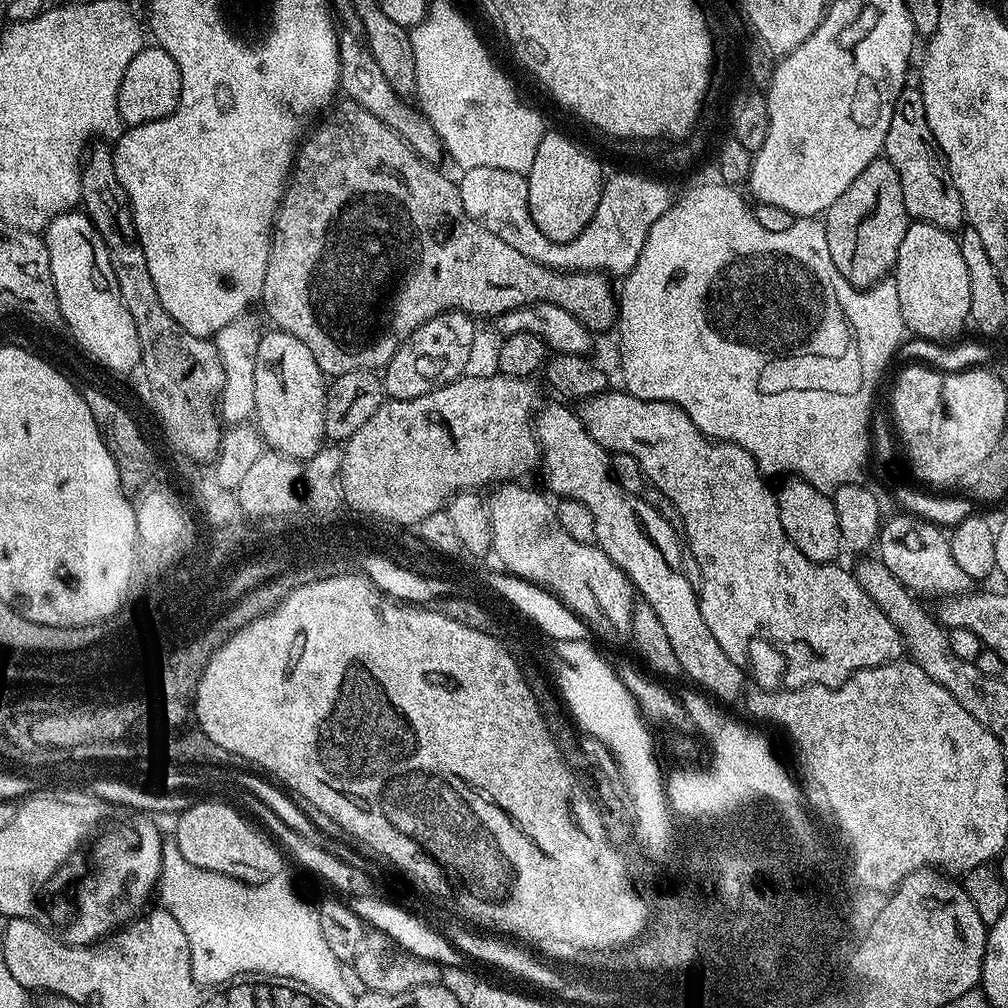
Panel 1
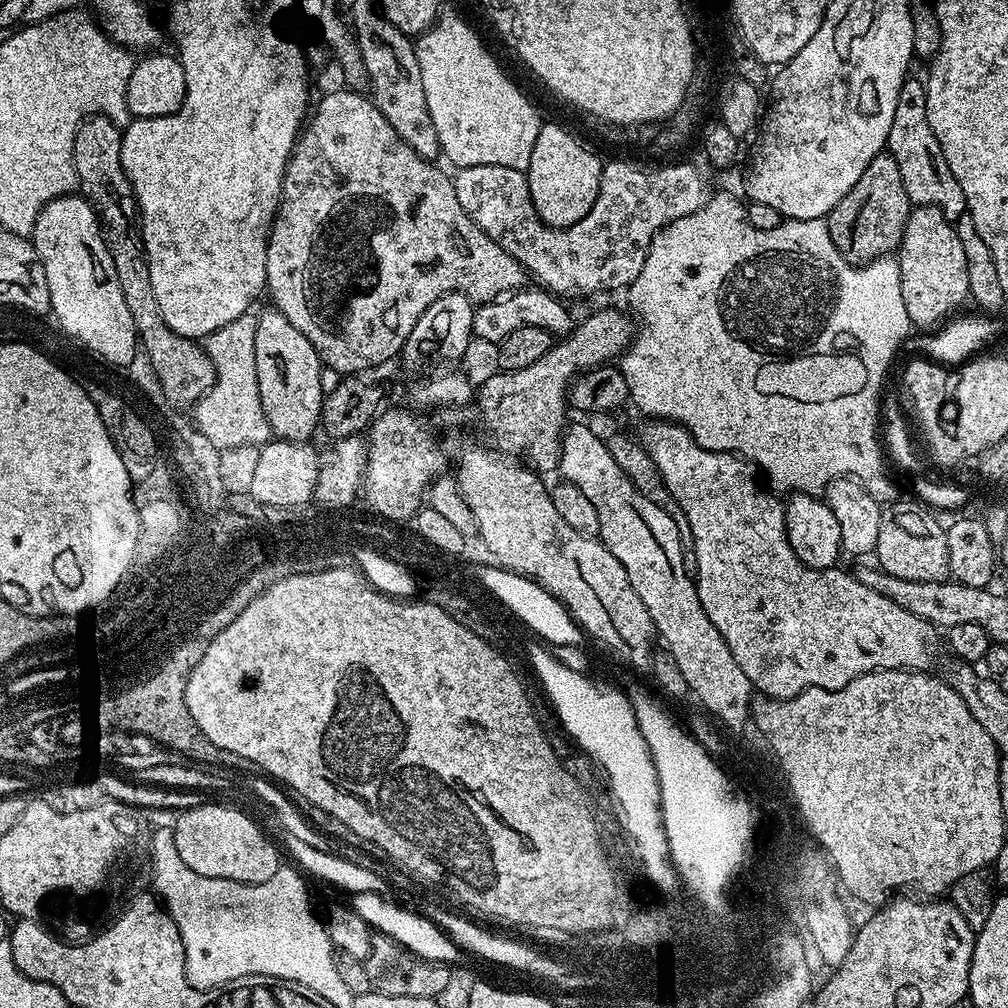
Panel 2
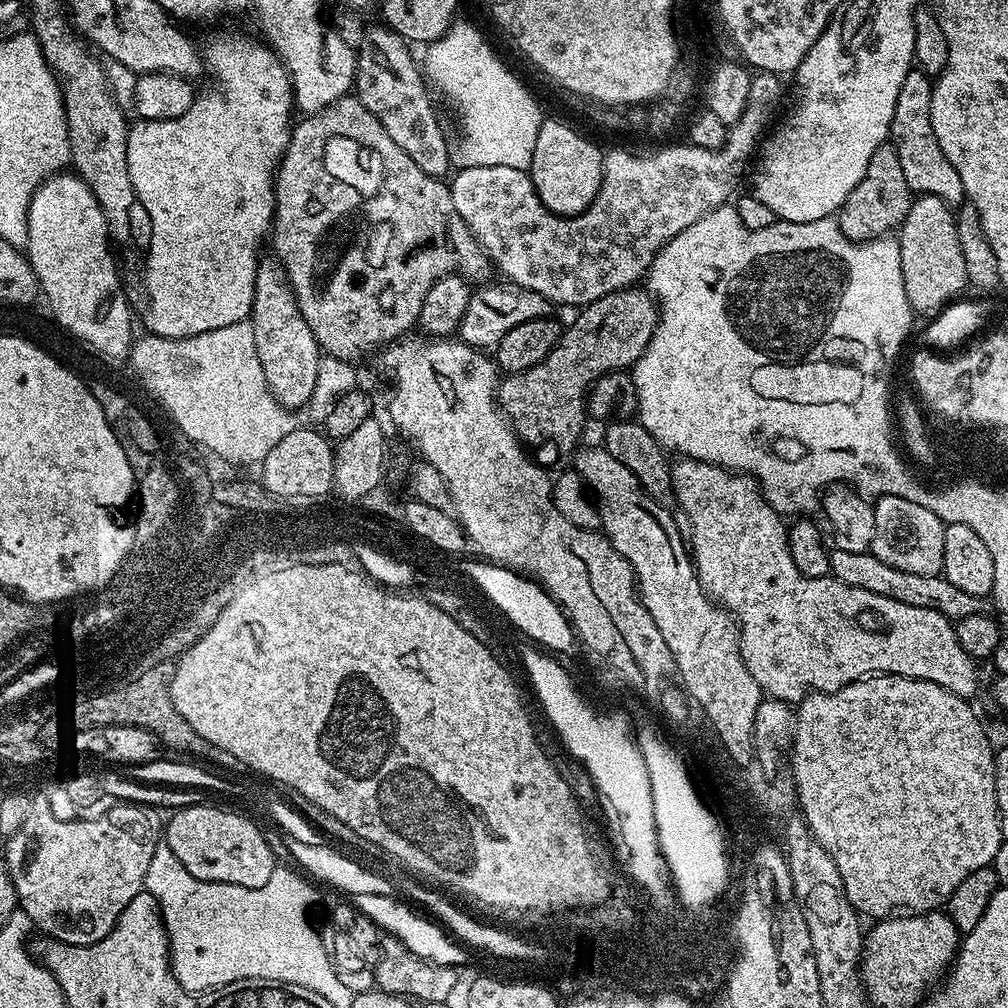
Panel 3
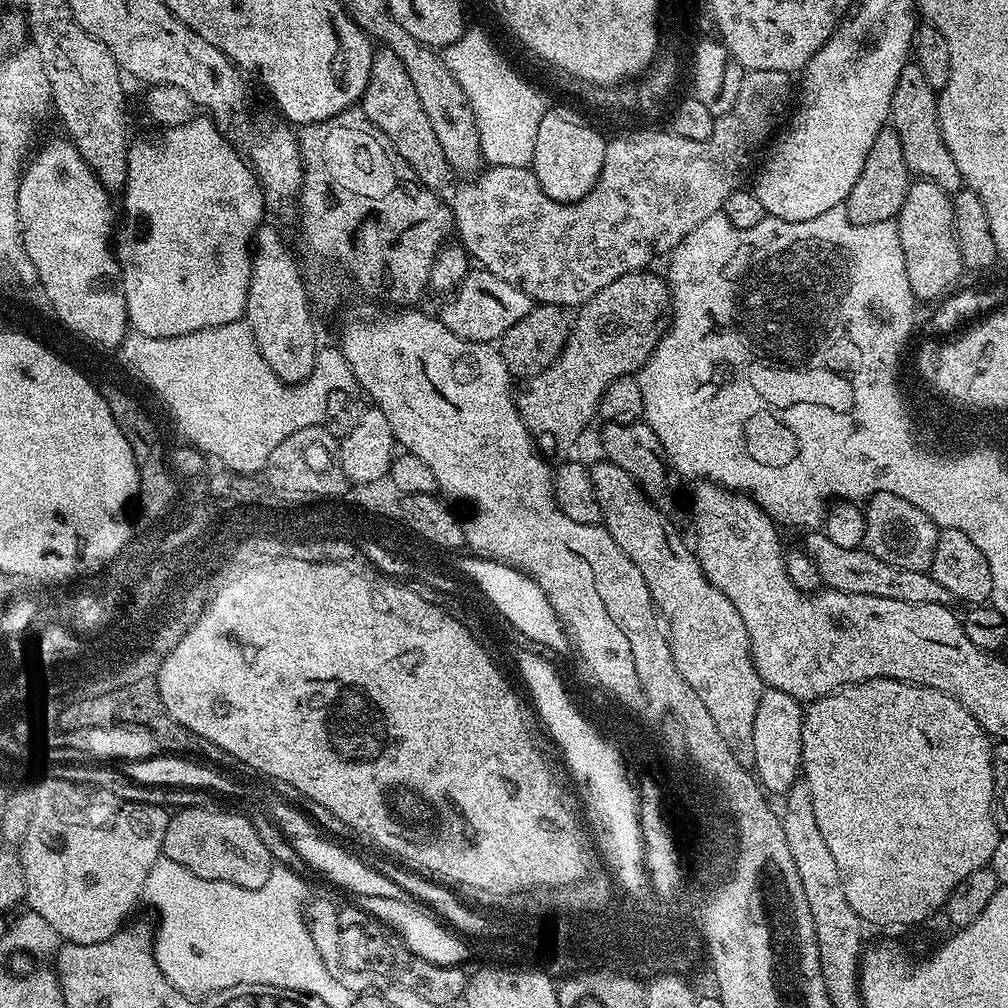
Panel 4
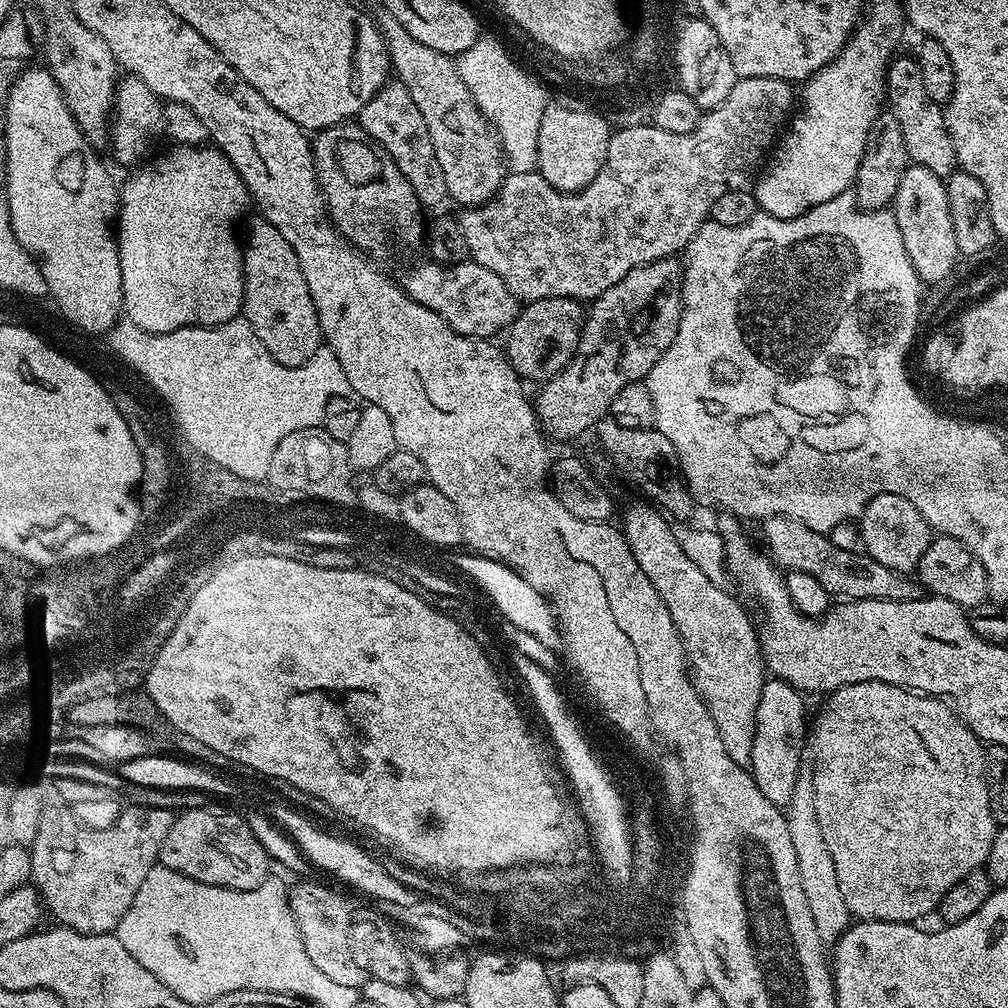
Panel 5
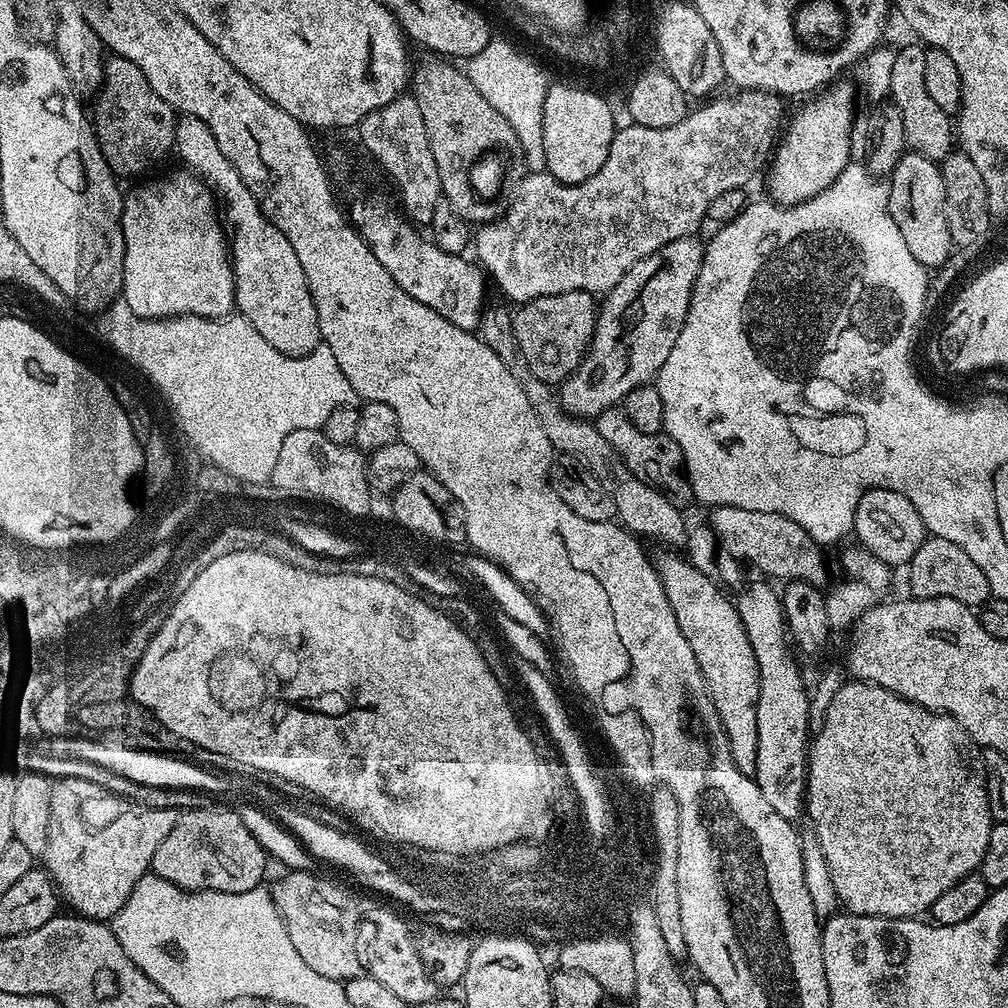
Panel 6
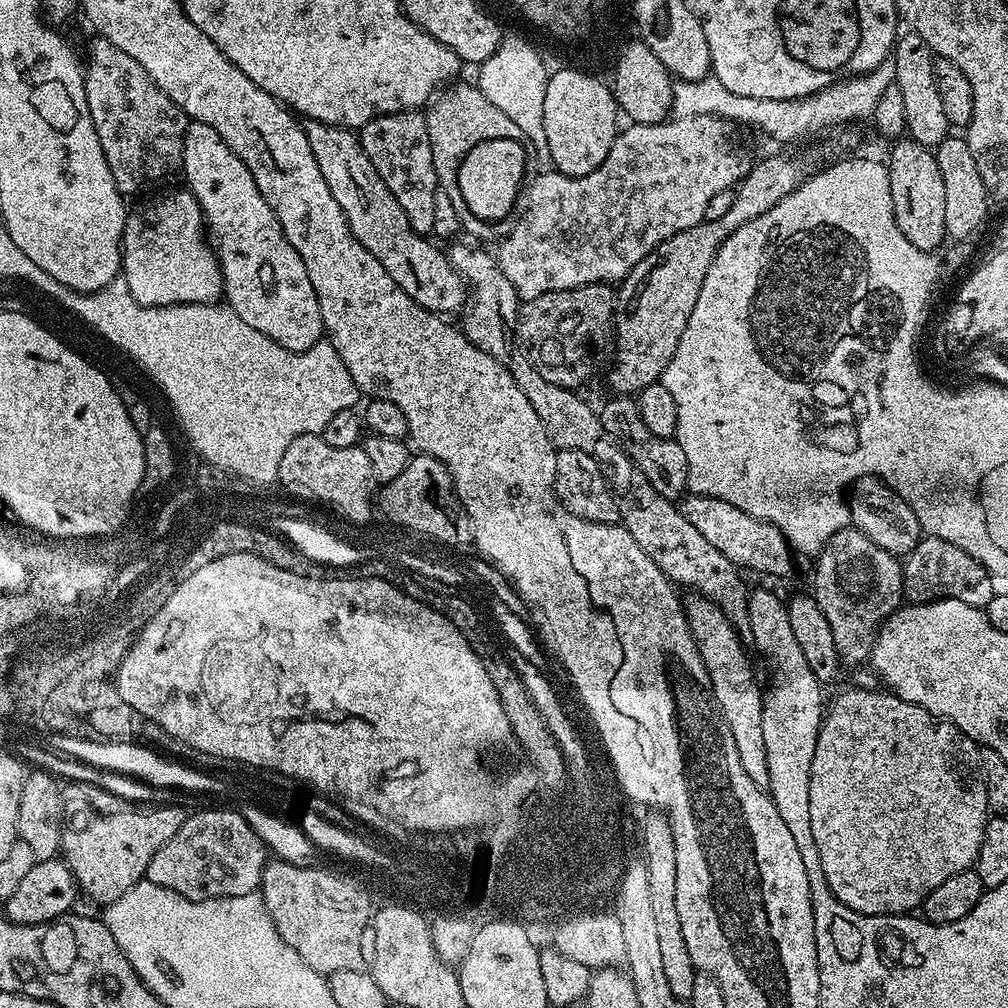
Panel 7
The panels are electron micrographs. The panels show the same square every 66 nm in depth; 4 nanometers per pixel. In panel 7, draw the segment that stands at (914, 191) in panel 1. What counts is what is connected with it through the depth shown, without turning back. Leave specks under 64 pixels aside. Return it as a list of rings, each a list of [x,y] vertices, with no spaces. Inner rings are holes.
[[[908,30],[897,39],[894,55],[897,64],[896,85],[902,90],[902,106],[906,106],[906,132],[922,146],[935,149],[950,134],[950,125],[942,111],[942,98],[938,98],[938,86],[934,82],[936,60],[930,46],[922,42],[917,32]]]

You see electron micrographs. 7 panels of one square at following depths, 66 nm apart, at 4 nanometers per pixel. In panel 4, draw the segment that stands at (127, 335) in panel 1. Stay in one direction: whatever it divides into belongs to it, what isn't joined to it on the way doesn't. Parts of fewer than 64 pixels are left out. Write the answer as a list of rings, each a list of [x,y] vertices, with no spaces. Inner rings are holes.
[[[67,138],[61,140],[52,140],[40,153],[33,155],[27,161],[24,175],[20,178],[18,186],[18,218],[20,219],[20,233],[22,242],[26,246],[26,254],[30,254],[30,262],[34,262],[38,288],[44,291],[43,299],[47,304],[53,307],[54,314],[64,328],[69,328],[74,334],[83,334],[83,336],[92,336],[101,346],[113,344],[114,338],[119,338],[120,331],[128,323],[128,311],[126,310],[126,298],[124,297],[124,286],[120,278],[120,261],[116,258],[114,251],[114,235],[112,236],[112,200],[107,188],[98,182],[94,170],[86,166],[82,154],[72,145],[72,141]]]

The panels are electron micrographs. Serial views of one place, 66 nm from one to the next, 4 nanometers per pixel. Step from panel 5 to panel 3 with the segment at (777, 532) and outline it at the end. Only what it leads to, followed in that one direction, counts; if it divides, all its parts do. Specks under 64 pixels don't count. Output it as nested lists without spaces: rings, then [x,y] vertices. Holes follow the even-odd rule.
[[[833,549],[829,553],[829,571],[836,579],[852,588],[870,590],[871,593],[892,598],[908,606],[917,606],[919,609],[936,609],[953,622],[970,613],[981,611],[984,606],[981,597],[963,593],[958,586],[951,585],[942,574],[909,574],[904,570],[887,566],[886,562],[882,562],[869,551],[856,553]]]

